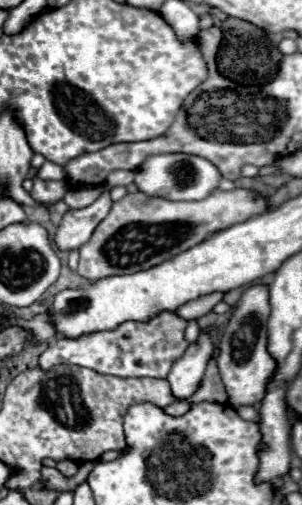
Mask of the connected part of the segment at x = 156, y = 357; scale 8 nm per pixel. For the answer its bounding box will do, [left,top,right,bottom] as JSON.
[40,313,188,379]

